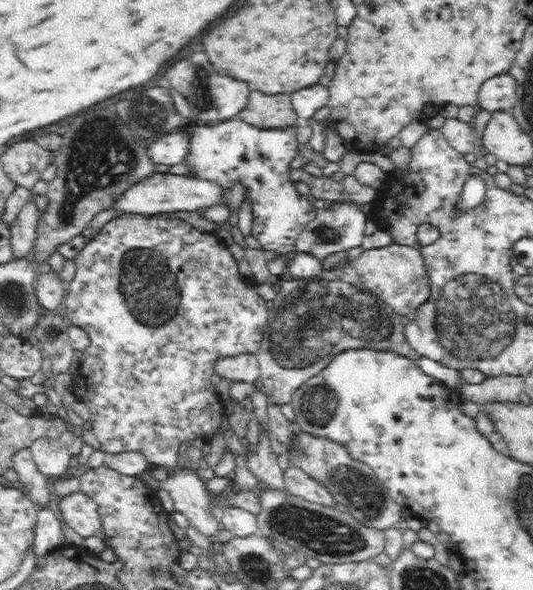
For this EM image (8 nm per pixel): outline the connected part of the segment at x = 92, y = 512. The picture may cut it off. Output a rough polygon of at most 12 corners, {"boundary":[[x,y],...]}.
{"boundary":[[77,492],[59,507],[65,523],[84,541],[106,539],[93,500]]}

